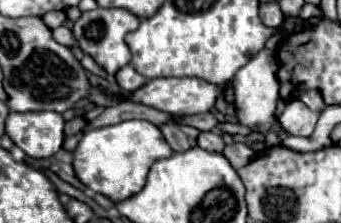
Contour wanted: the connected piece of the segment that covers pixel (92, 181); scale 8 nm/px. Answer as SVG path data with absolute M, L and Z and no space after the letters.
M133 119L85 133L73 155L75 173L81 183L85 183L95 193L109 197L111 201L125 201L145 187L149 167L157 159L171 157L173 151L157 125L153 125L151 121Z

